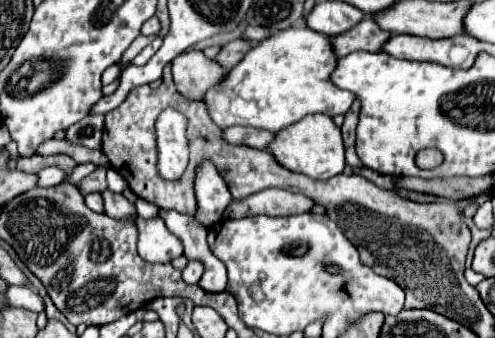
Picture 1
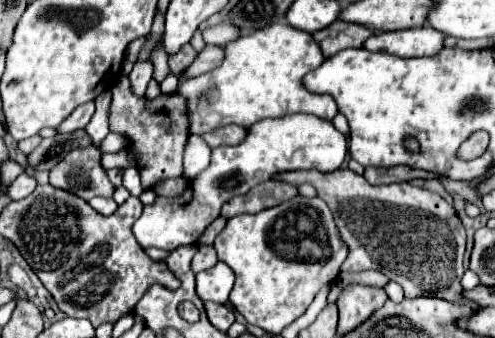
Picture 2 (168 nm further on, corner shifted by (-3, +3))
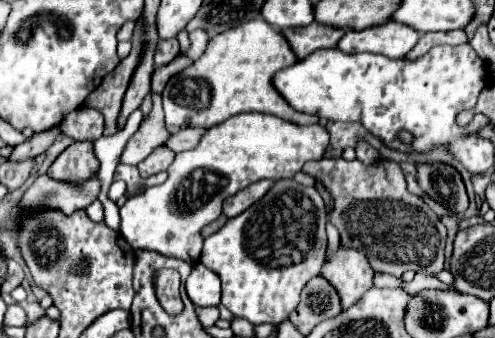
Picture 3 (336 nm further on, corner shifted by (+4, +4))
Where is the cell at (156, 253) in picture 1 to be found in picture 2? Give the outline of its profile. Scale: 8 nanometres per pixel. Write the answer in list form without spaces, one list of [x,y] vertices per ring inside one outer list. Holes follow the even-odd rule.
[[[305,113],[257,121],[247,129],[247,135],[241,143],[233,147],[223,145],[213,149],[209,167],[203,169],[195,179],[191,179],[179,197],[157,197],[151,205],[145,205],[131,231],[143,249],[157,247],[173,251],[181,245],[195,245],[207,225],[219,217],[223,203],[231,197],[245,195],[251,187],[269,181],[285,171],[335,171],[341,167],[345,153],[347,139],[333,127],[331,121],[319,121],[319,117],[311,117]]]

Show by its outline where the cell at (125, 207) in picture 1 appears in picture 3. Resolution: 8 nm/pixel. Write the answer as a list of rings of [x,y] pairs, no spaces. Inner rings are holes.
[[[92,142],[70,144],[52,164],[56,168],[56,180],[68,184],[84,184],[98,172],[98,160],[92,152]]]

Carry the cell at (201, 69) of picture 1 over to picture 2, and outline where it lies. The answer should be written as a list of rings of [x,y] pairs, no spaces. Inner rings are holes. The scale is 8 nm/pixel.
[[[187,43],[183,45],[183,49],[179,49],[175,55],[169,55],[169,69],[175,75],[181,75],[183,69],[187,69],[187,65],[191,65],[191,61],[197,57],[197,51]]]

